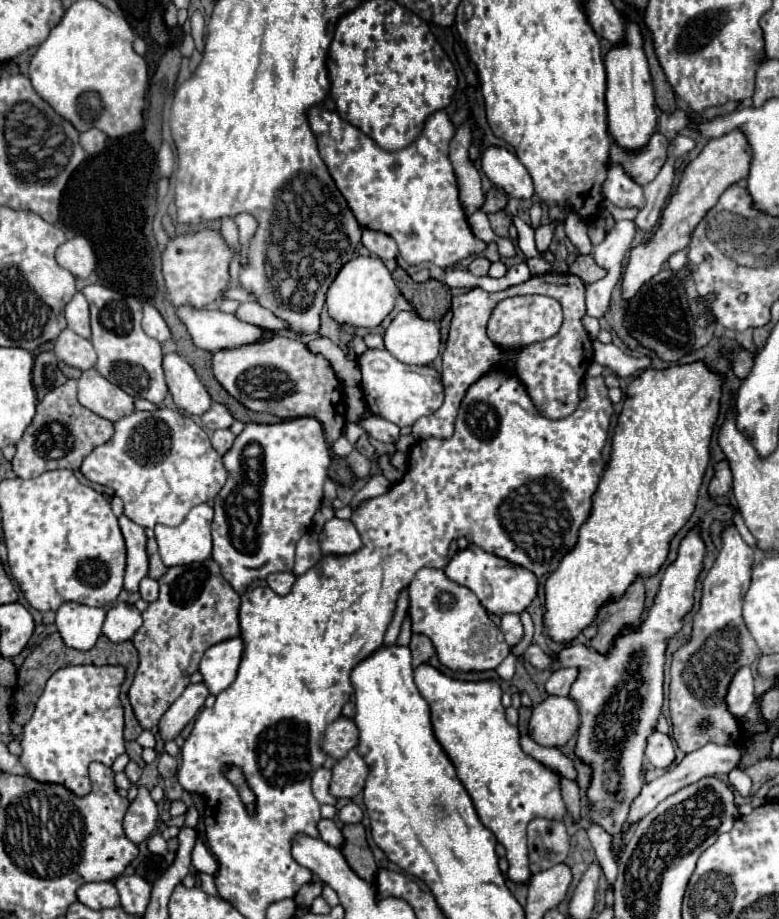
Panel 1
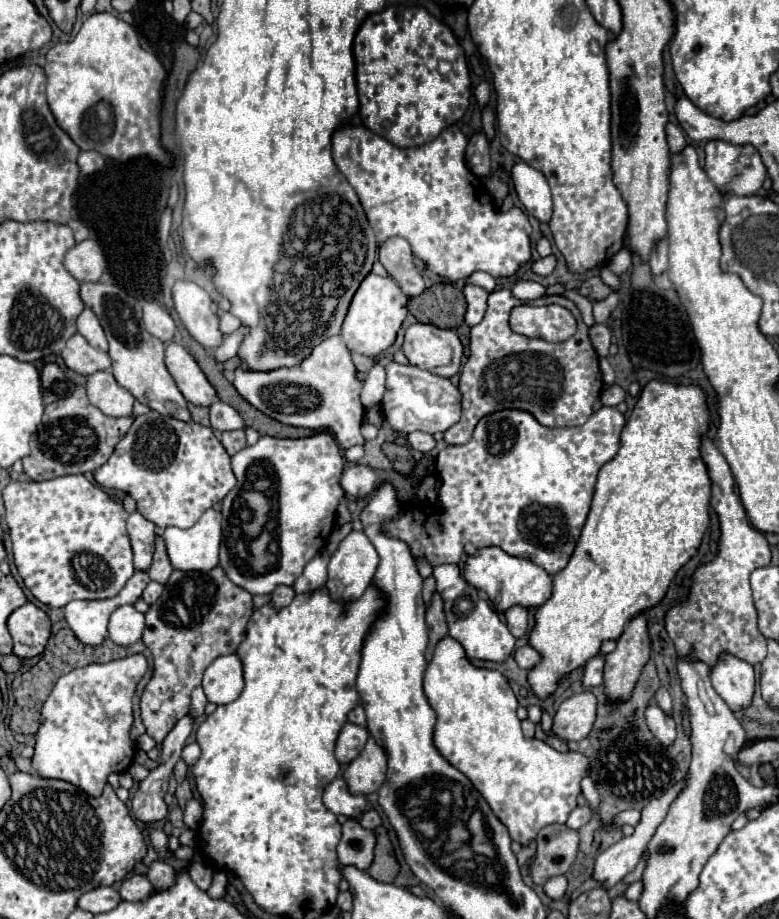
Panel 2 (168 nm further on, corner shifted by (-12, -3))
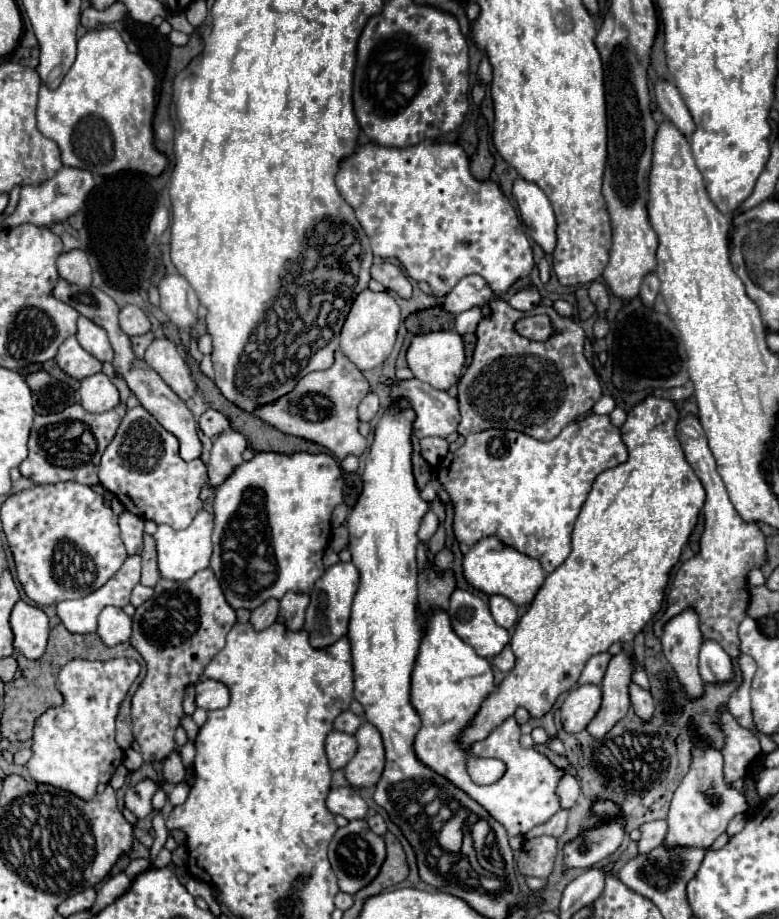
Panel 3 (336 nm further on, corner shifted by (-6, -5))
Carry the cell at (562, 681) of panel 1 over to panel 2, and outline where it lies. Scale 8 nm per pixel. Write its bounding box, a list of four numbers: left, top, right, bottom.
[583,656,605,688]

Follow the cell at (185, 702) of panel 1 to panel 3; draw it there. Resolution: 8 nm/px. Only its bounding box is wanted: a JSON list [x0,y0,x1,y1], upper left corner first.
[125,778,159,818]

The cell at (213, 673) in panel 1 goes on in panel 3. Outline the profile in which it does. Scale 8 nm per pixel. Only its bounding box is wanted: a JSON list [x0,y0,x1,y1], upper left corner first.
[197,680,229,710]

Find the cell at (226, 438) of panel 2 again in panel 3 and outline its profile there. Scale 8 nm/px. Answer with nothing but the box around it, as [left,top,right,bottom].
[201,430,247,500]

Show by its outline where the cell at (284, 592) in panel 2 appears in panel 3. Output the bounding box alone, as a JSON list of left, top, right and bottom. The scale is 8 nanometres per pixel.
[251,598,279,630]

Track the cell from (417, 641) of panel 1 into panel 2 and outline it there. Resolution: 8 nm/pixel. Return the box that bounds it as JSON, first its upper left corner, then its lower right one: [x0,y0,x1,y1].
[425,592,447,660]

